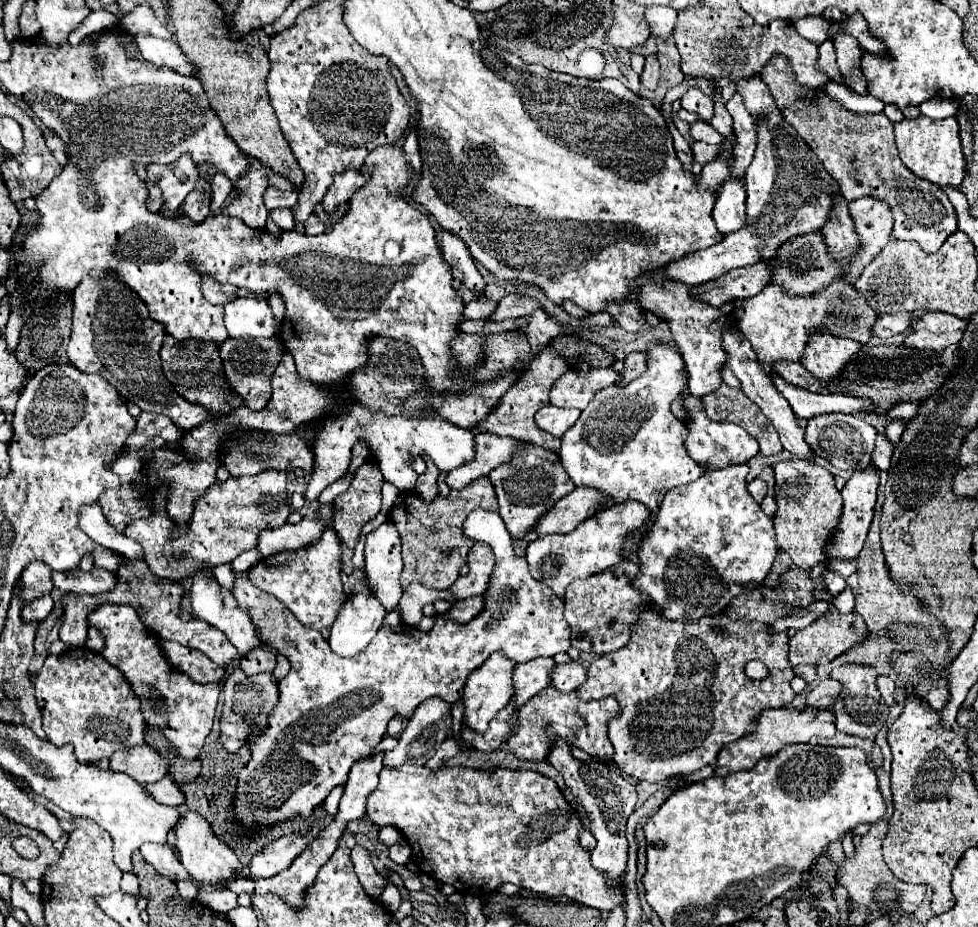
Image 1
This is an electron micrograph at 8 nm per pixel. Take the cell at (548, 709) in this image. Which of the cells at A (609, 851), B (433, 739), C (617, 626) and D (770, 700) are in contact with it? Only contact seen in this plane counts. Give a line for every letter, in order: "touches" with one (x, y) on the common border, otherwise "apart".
A: touches (554, 745)
B: touches (437, 748)
C: apart
D: touches (610, 719)

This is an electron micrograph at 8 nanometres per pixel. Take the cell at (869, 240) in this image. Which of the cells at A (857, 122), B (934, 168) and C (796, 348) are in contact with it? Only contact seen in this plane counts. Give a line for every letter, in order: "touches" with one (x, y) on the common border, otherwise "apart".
A: touches (887, 205)
B: apart
C: touches (849, 276)

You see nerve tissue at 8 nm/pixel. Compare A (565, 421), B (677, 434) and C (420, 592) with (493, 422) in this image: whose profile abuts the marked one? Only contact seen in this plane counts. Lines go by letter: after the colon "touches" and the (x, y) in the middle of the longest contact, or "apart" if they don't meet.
A: touches (541, 428)
B: touches (559, 445)
C: apart

